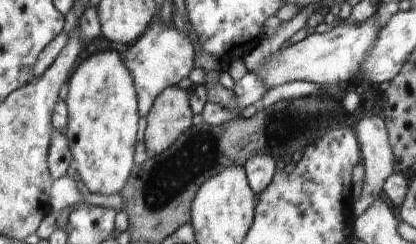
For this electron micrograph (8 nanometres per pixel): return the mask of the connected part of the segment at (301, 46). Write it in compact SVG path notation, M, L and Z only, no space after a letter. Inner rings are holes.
M376 16L368 18L365 22L356 25L337 26L331 31L319 34L312 33L303 40L288 43L266 59L259 69L252 71L261 82L272 92L273 87L290 82L314 82L321 86L338 84L350 81L361 70L362 60L373 48L378 32Z

